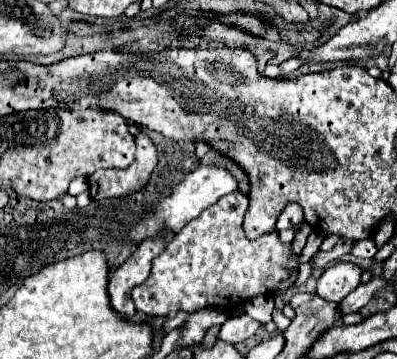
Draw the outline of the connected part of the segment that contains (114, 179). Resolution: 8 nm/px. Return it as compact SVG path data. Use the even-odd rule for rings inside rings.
M145 132L137 134L135 144L137 144L135 162L129 168L97 170L87 178L89 194L93 200L131 196L139 192L143 186L147 186L149 176L157 166L157 148Z

